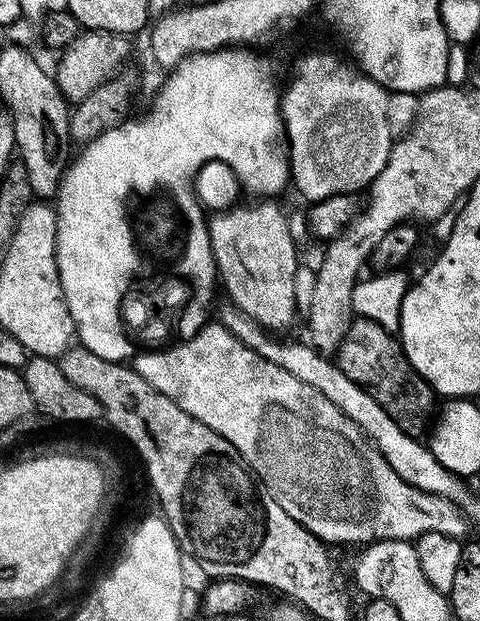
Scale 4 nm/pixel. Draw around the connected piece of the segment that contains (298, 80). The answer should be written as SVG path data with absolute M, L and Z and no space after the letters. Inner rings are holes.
M308 66L301 74L290 77L291 84L281 96L281 115L285 125L285 151L291 165L290 183L307 202L330 196L359 194L381 174L391 153L393 133L387 117L388 89L372 76L353 74L346 66L315 68Z

